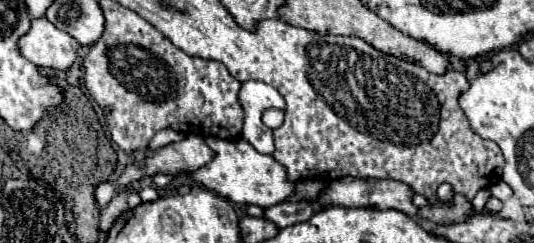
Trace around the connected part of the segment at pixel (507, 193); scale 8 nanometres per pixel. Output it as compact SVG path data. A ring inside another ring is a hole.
M499 181L499 183L495 183L495 185L491 187L491 195L497 197L499 201L507 201L507 199L513 195L513 191L511 191L511 187L509 187L507 183Z

